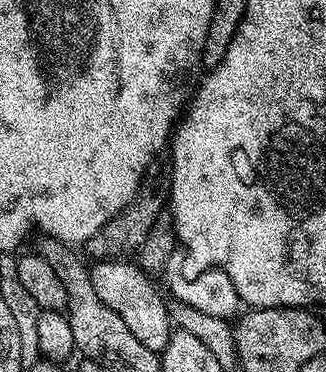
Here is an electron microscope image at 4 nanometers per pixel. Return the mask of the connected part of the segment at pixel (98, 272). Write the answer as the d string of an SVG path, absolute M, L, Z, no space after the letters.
M96 260L90 266L90 284L94 284L94 292L98 292L102 304L106 304L106 308L114 308L114 312L126 320L126 328L130 328L146 348L162 352L174 333L174 327L165 297L160 296L152 282L155 281L132 260Z

